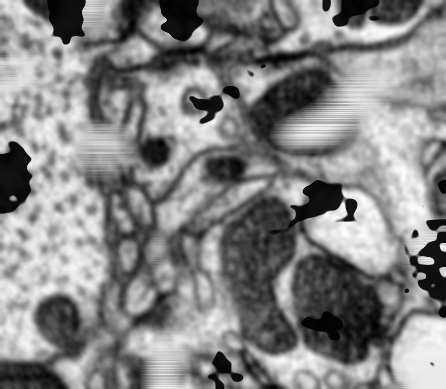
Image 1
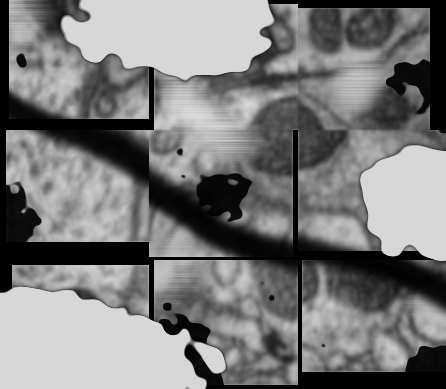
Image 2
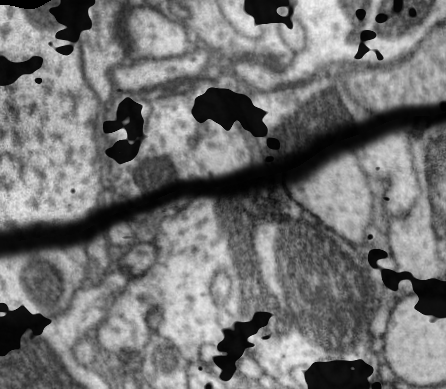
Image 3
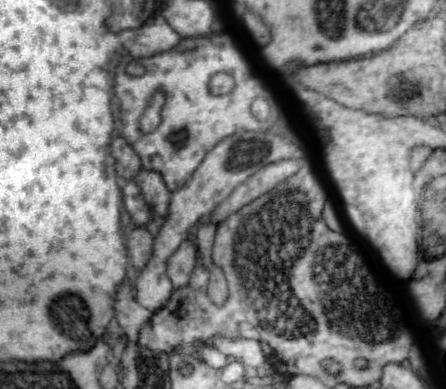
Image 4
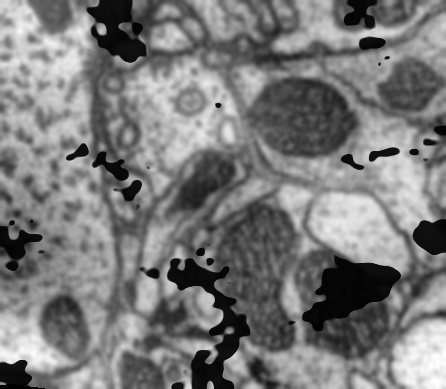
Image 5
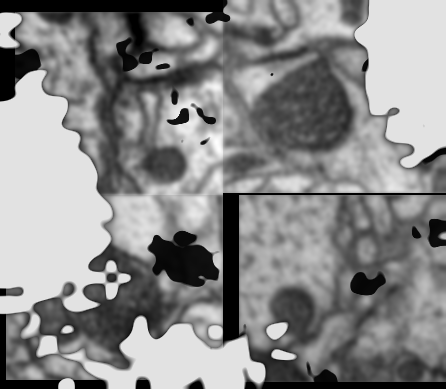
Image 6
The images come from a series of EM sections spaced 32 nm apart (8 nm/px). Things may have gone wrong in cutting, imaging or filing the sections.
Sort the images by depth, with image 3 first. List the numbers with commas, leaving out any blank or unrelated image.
3, 6, 1, 4, 2, 5

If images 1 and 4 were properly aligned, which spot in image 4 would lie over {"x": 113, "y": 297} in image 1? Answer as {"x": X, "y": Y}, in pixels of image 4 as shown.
{"x": 123, "y": 291}

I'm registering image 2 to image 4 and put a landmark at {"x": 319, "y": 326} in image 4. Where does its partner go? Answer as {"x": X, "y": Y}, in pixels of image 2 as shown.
{"x": 319, "y": 289}

